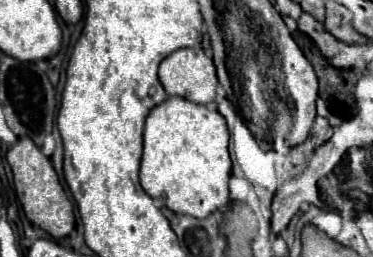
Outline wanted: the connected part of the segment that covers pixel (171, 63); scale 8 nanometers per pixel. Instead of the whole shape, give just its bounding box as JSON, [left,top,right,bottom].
[158,46,216,104]

